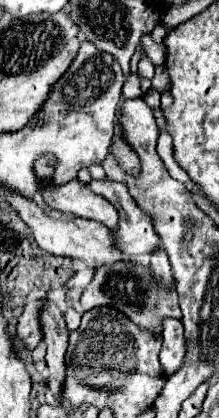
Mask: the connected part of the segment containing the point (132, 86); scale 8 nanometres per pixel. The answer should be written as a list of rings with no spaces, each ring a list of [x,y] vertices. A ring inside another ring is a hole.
[[[132,74],[130,80],[126,80],[122,88],[122,95],[124,98],[138,98],[145,96],[146,92],[140,90],[140,82],[138,76]]]

